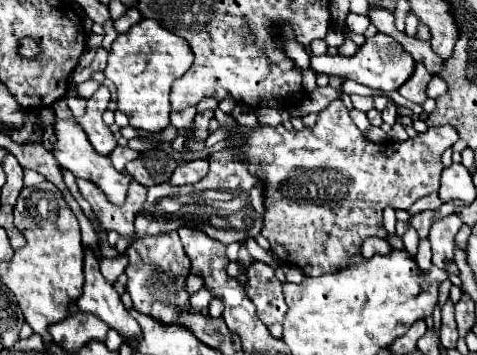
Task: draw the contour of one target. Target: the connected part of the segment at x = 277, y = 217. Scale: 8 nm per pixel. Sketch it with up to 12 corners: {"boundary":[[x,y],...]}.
{"boundary":[[337,97],[313,129],[237,131],[261,235],[305,275],[437,191],[455,127],[371,143]]}

